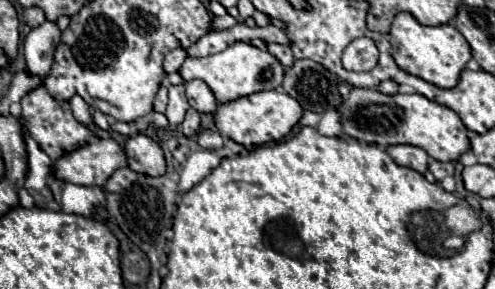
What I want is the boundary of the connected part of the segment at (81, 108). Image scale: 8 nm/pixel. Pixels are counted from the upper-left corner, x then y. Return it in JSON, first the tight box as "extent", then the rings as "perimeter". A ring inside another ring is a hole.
{"extent":[71,97,93,125],"perimeter":[[[73,97],[71,99],[71,109],[73,109],[73,115],[77,117],[77,121],[81,121],[83,125],[89,125],[93,121],[91,109],[89,109],[89,105],[81,97]]]}

